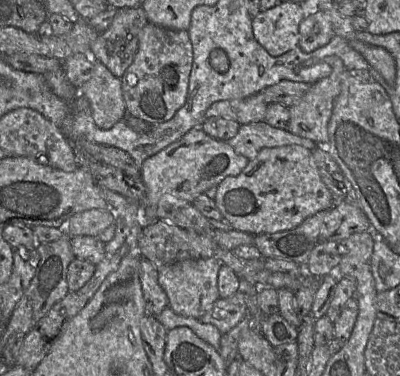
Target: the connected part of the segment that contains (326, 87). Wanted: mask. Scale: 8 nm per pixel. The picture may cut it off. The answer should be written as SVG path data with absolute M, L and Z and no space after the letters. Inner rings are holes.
M334 56L331 59L334 68L331 75L312 84L309 91L289 107L288 131L310 139L318 146L328 143L328 123L341 90L343 75L347 72L340 58Z

